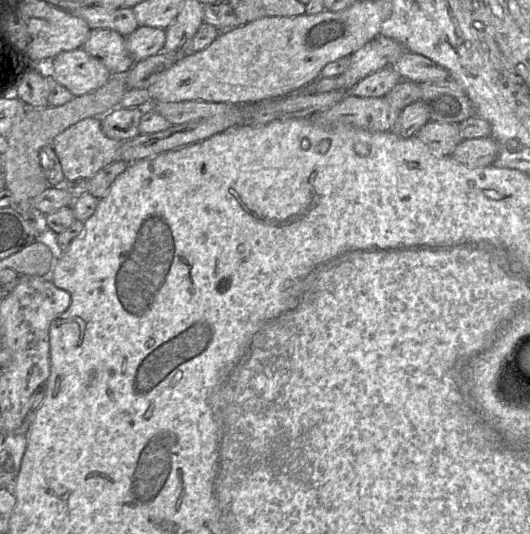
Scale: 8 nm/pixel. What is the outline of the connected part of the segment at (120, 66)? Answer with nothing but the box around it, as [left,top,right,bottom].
[82,29,136,74]

